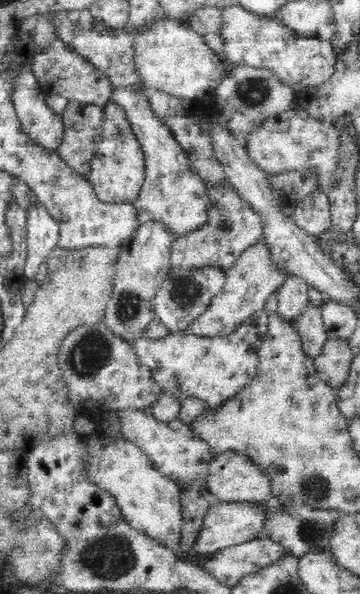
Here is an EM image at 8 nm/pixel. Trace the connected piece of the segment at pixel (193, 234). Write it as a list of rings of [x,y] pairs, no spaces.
[[[225,178],[217,184],[206,185],[208,195],[208,208],[205,223],[197,229],[178,235],[171,249],[171,267],[172,269],[203,269],[205,266],[220,267],[227,271],[232,263],[248,247],[262,240],[263,237],[263,218],[255,208],[249,204],[249,201],[243,200],[241,194],[237,192],[235,186],[231,185],[231,180]]]

